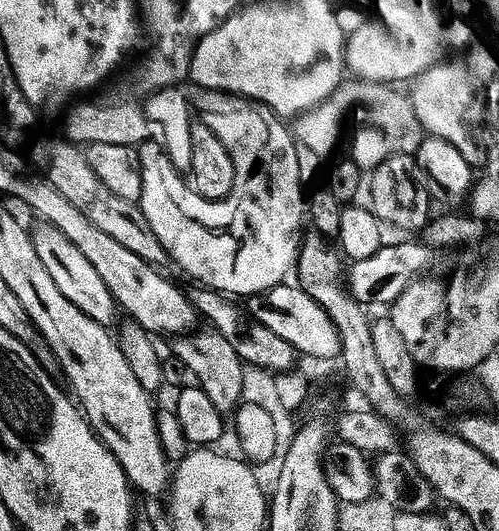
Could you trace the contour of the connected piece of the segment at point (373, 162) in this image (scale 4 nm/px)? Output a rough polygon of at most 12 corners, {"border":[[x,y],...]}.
{"border":[[350,80],[309,112],[308,152],[372,171],[416,154],[401,91]]}

